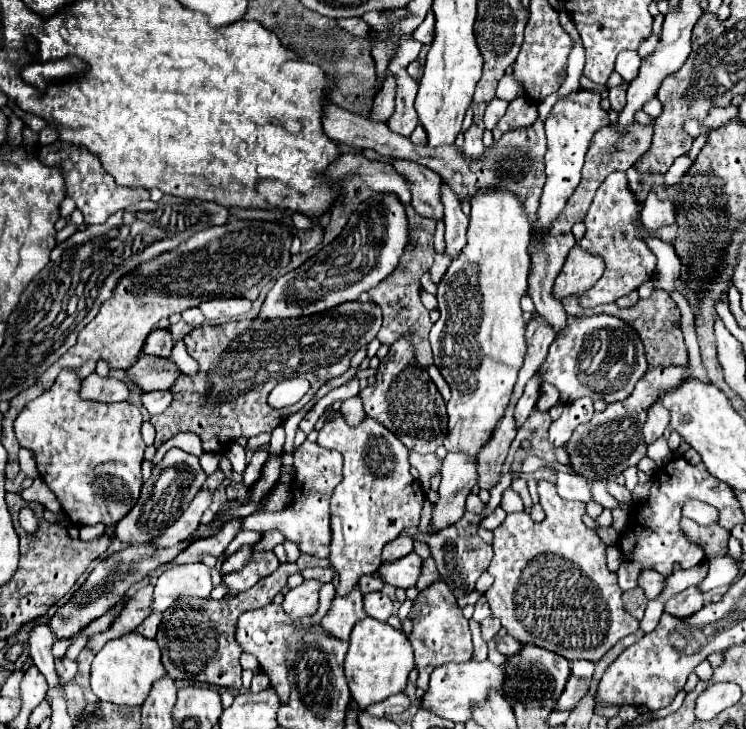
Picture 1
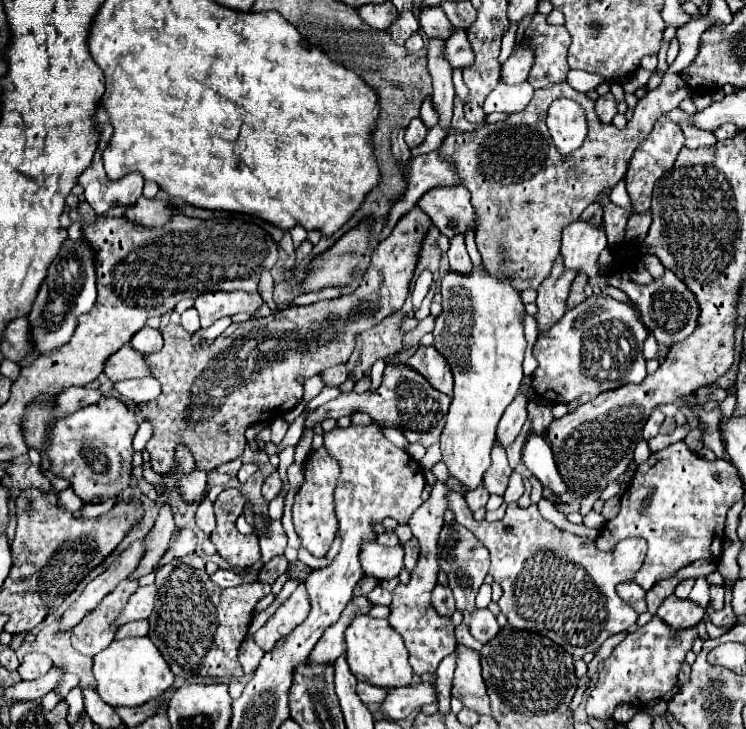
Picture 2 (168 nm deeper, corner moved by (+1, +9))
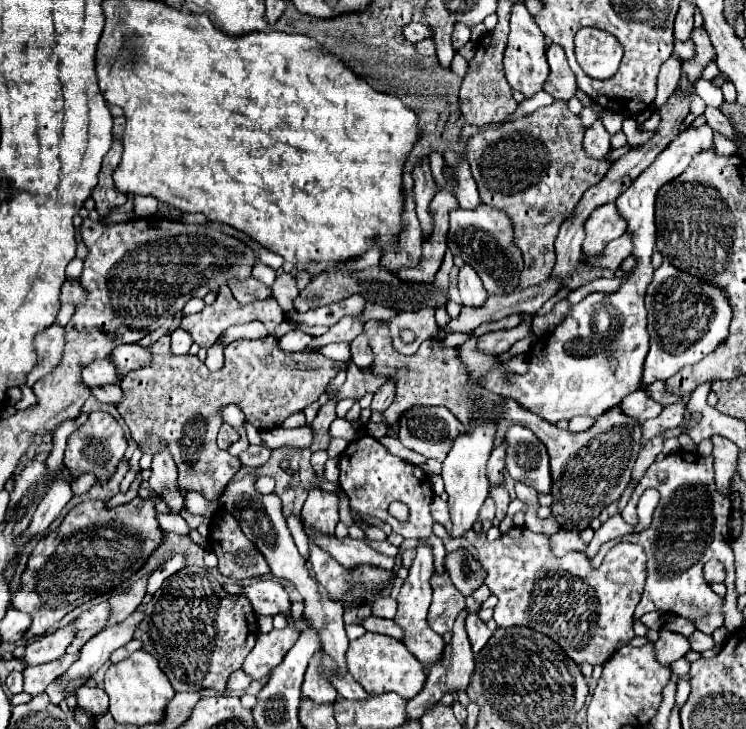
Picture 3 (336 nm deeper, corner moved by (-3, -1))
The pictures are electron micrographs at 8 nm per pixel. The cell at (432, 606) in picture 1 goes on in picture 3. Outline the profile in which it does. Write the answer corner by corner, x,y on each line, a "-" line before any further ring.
420,545
418,549
418,555
412,563
412,567
408,569
408,577
398,593
398,613
394,617
394,621
404,629
406,637
404,637
404,645
416,655
416,659
420,663
424,663
426,669
430,669
440,657
442,657
442,651
444,651
444,641
440,635
436,635
428,623
426,623
426,615
428,615
428,607
430,607
430,597
432,597
432,587
430,587
430,577
434,573
434,563
432,563
432,549
426,547
426,545

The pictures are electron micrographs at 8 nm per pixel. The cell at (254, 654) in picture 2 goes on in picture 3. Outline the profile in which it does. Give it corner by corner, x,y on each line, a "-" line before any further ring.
238,669
238,671
234,671
234,673
230,675
226,691
242,691
242,689
246,689
248,685
250,685
250,679
244,675
242,669

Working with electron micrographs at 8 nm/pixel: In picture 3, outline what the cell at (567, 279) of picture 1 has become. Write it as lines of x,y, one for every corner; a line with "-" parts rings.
606,203
598,207
586,221
586,239
584,253
600,255
602,249
616,237
626,231
626,219
618,213
616,203

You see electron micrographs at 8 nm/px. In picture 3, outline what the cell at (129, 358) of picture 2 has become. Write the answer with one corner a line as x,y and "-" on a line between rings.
98,359
98,361
92,361
82,371
82,381
88,387
102,387
106,383
120,383
122,377
118,375
118,371
110,359

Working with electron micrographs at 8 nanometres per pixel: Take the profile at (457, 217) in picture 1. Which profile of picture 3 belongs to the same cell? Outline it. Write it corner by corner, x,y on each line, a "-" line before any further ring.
464,265
460,269
458,287
460,287
460,295
462,295
462,305
466,305
466,307
482,307
484,305
488,293
484,291
482,281
472,267

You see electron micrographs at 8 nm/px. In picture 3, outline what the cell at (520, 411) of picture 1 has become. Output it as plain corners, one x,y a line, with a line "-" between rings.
502,443
498,449
492,451
488,463
486,463
486,477
490,481
490,487
502,483
504,477
504,455
506,455
506,445

